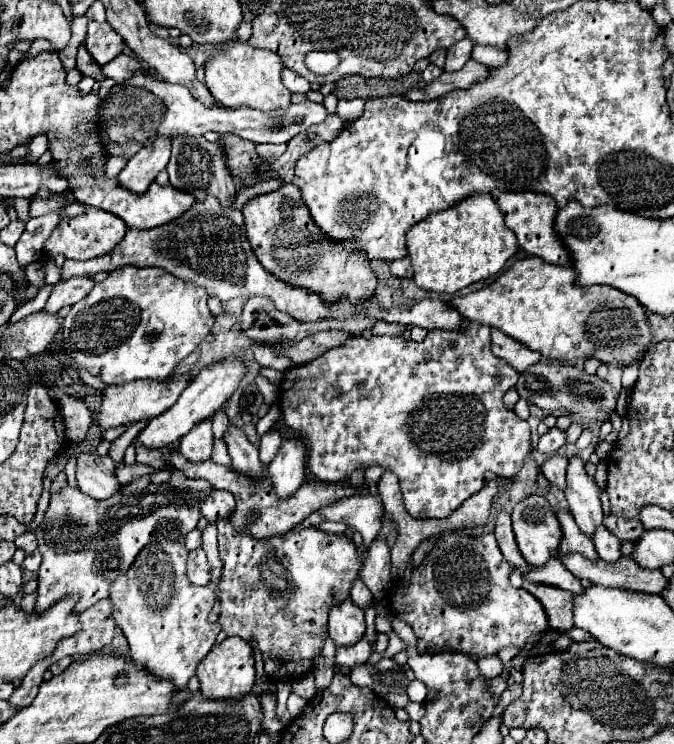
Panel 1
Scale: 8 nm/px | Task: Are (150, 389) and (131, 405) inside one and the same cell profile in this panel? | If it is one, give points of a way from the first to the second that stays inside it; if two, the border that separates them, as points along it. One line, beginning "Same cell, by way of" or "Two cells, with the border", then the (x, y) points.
Same cell, by way of (145, 399)

